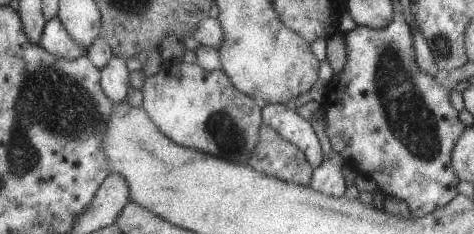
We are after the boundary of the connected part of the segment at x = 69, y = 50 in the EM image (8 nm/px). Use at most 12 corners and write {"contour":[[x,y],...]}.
{"contour":[[58,16],[46,20],[38,44],[51,55],[88,55]]}

